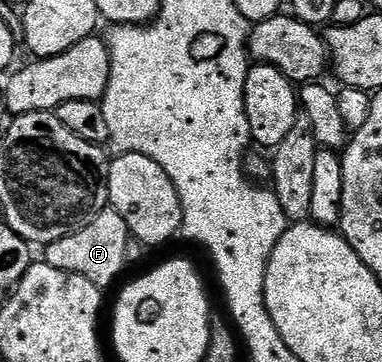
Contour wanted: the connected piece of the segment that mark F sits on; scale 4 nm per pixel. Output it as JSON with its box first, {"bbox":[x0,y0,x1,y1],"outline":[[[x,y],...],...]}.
{"bbox":[42,208,130,288],"outline":[[[104,208],[104,211],[98,214],[89,217],[73,234],[62,236],[62,240],[47,243],[43,247],[42,261],[50,264],[50,268],[62,268],[62,272],[86,276],[90,284],[107,288],[123,272],[124,265],[128,262],[130,235],[126,220],[122,220],[116,210]]]}

